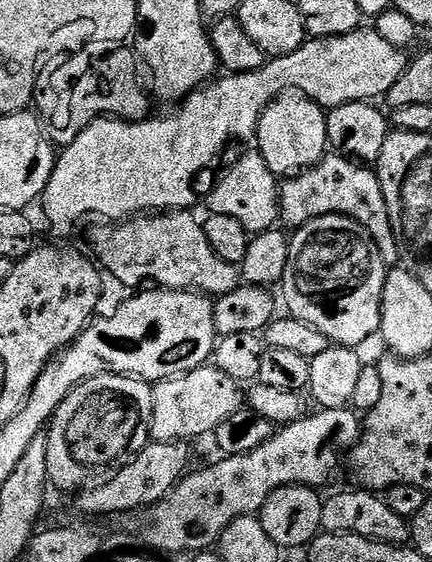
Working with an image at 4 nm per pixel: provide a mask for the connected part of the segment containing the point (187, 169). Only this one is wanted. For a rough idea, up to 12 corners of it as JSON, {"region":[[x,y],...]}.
{"region":[[372,27],[306,39],[144,120],[102,118],[45,187],[61,236],[189,210],[193,179],[292,90],[388,97],[411,56]]}

